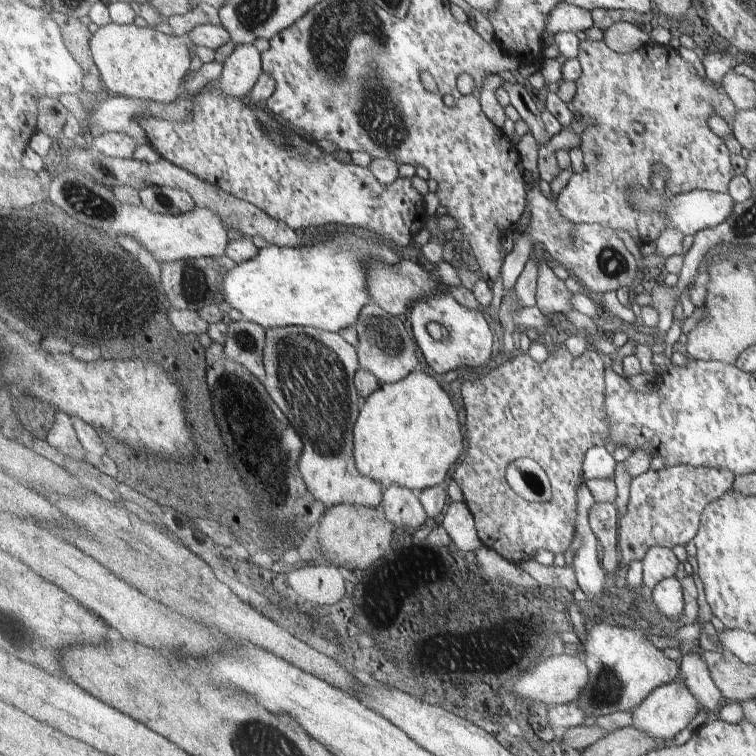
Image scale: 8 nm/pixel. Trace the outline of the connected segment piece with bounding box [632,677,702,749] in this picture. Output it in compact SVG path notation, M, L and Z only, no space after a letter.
M682 677L655 690L639 708L632 709L632 712L632 725L641 732L647 732L651 738L655 738L659 749L670 743L673 736L679 734L683 728L697 725L702 721L700 699L693 694L693 690L689 690L688 683Z

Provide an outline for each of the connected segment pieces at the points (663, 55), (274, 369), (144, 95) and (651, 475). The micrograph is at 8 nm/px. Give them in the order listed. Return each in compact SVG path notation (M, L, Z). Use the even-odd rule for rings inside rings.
M589 39L581 42L578 59L583 67L583 76L576 82L576 94L573 98L575 112L578 116L593 118L595 125L587 125L580 134L579 147L583 152L585 170L572 175L556 200L557 208L565 218L577 224L597 223L620 229L635 241L638 239L644 244L659 240L669 222L661 214L645 214L637 210L631 202L631 188L651 188L651 176L657 164L663 164L669 170L669 182L662 192L667 200L695 189L729 192L732 180L736 177L731 164L731 153L723 139L707 124L711 115L717 114L732 129L739 114L740 109L725 92L722 81L716 88L706 76L699 76L695 66L681 58L678 50L658 43L649 42L631 54L618 54L605 40ZM633 122L639 122L643 126L643 132L635 132Z
M283 326L267 331L264 348L266 366L265 388L271 398L277 400L281 410L289 414L295 430L303 438L303 454L299 460L303 483L313 499L329 510L337 504L355 504L377 508L384 500L385 488L381 482L361 474L357 468L355 429L362 410L359 410L359 392L356 386L356 374L360 369L360 356L355 346L351 346L341 334L332 333L317 327Z
M110 23L94 27L90 50L106 88L119 95L139 100L175 102L191 68L191 54L185 42L167 38L153 27Z
M691 464L665 466L659 471L651 469L634 477L628 510L619 520L619 562L628 565L635 560L642 561L655 547L687 546L701 528L705 508L732 490L736 478L731 470Z

